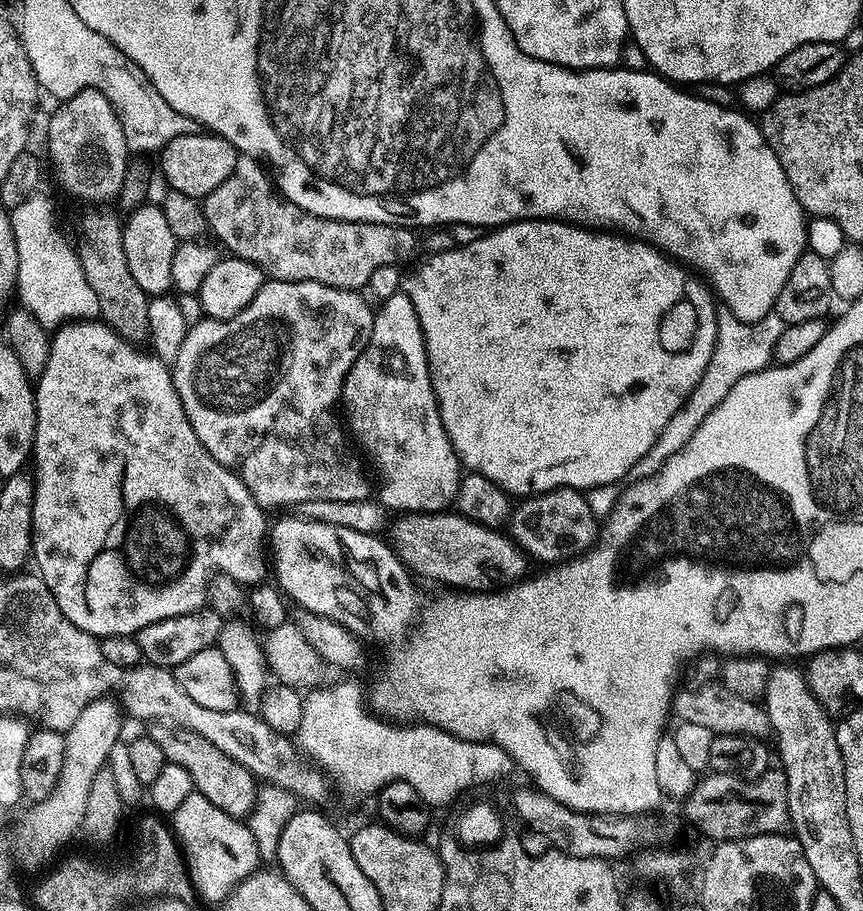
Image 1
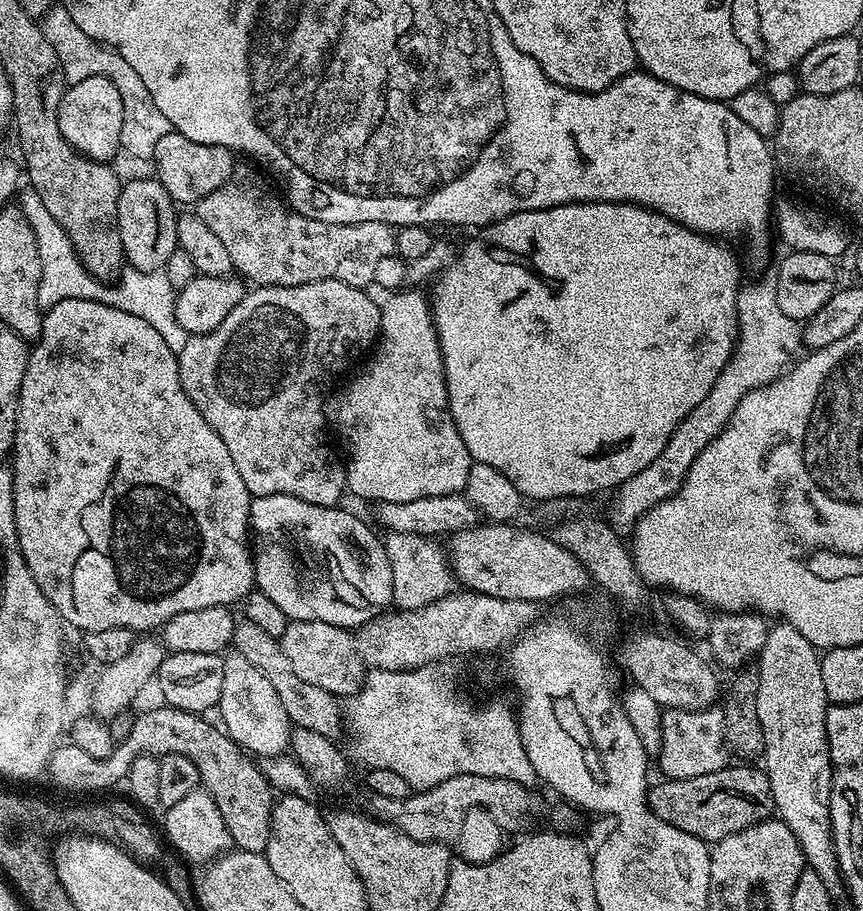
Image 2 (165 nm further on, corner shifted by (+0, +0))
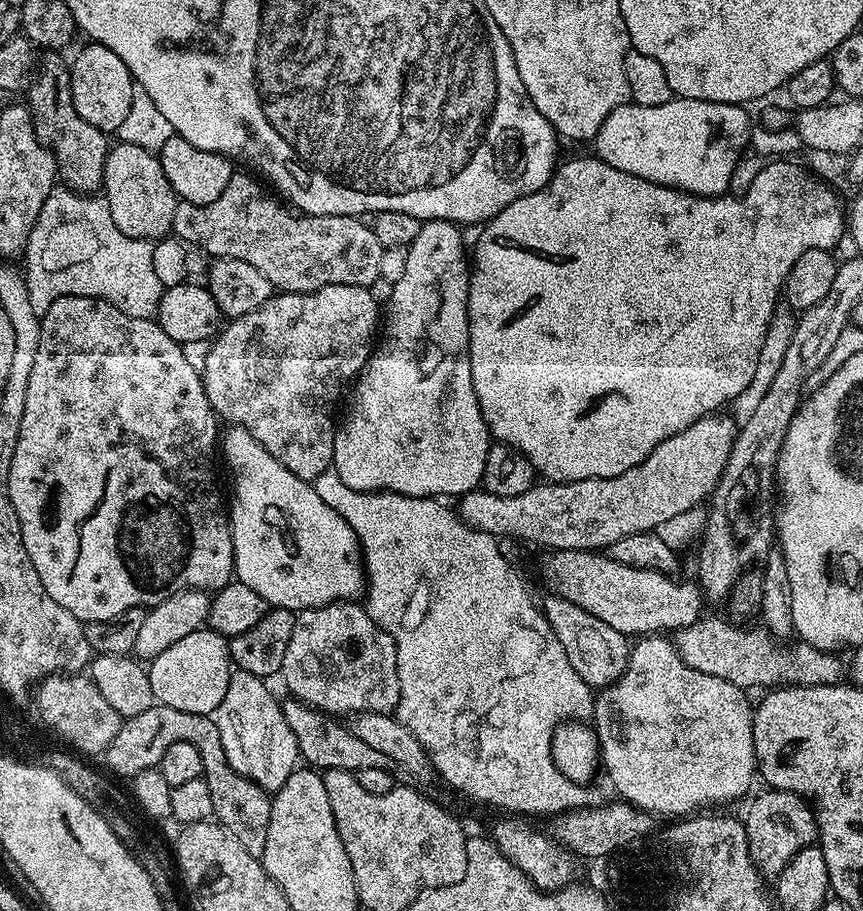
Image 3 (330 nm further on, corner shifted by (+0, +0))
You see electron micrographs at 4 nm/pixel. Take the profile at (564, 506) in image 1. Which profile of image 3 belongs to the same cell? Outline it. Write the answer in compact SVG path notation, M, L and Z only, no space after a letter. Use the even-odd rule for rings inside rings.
M703 617L688 627L677 629L672 641L679 656L691 669L699 670L730 681L745 690L754 686L804 687L806 685L834 685L843 681L846 674L837 653L820 651L804 641L794 646L784 646L767 629L760 626L739 626L720 618Z

